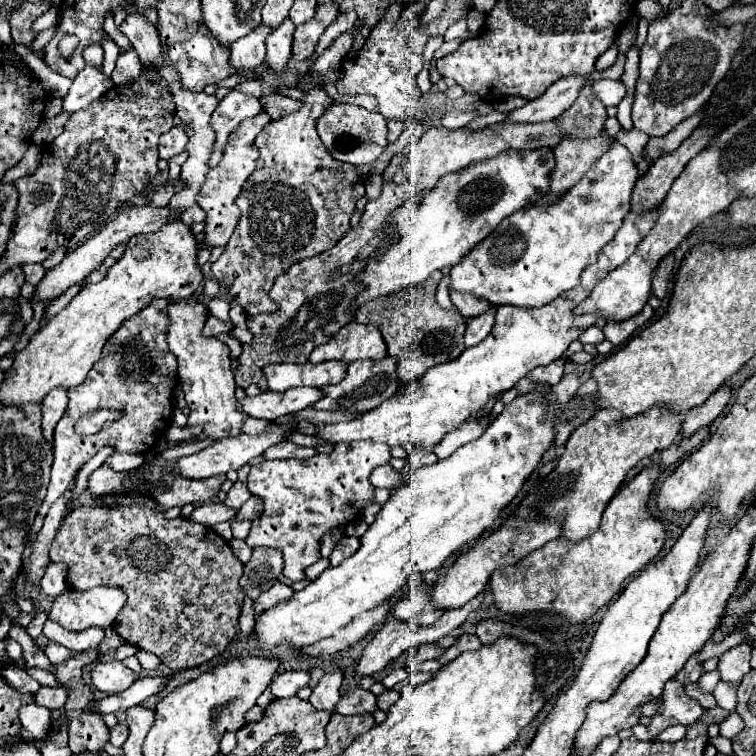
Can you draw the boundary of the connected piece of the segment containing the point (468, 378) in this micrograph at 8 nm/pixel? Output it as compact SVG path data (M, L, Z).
M649 211L645 215L633 215L629 213L621 225L621 229L617 231L617 235L601 249L601 255L599 259L589 265L583 273L581 273L581 283L573 289L573 291L567 291L565 295L557 297L553 303L547 303L543 307L537 307L537 309L521 309L521 307L513 307L513 305L501 305L497 311L495 311L495 325L493 325L493 331L489 333L487 339L483 339L479 345L475 347L469 347L463 351L463 355L459 355L457 359L453 361L447 361L443 365L435 365L431 367L423 377L421 377L421 385L419 389L415 391L407 391L405 387L401 391L397 391L391 399L383 401L379 407L351 419L351 421L341 421L341 423L321 423L321 427L317 427L317 437L331 443L331 445L337 445L337 443L343 443L343 441L361 441L361 439L369 439L369 441L375 441L375 443L385 443L385 445L405 445L405 443L413 443L415 447L419 449L425 449L425 451L433 451L433 447L437 443L441 443L441 439L455 431L465 419L469 419L473 413L477 413L491 397L503 393L503 391L509 391L511 387L515 387L515 383L519 379L523 379L527 375L527 371L535 369L537 365L549 365L551 361L555 359L561 359L569 347L571 341L575 341L579 337L579 333L583 333L587 327L595 325L597 323L597 315L573 315L573 309L585 299L591 295L595 283L599 283L609 271L613 271L615 267L619 267L621 263L625 263L637 243L649 233L649 229L653 227L653 219L655 219L655 211Z

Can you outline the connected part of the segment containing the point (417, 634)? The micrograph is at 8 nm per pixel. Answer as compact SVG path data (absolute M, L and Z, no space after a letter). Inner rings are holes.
M479 595L477 599L473 599L473 603L467 603L467 605L461 607L461 609L445 611L443 617L441 617L437 623L429 625L429 627L419 627L419 625L407 623L407 621L389 621L389 623L385 623L385 625L379 629L379 633L371 639L371 643L363 649L363 655L361 655L361 659L359 659L357 667L355 667L355 675L357 675L357 677L375 677L375 675L377 675L379 671L383 671L393 659L401 657L407 649L419 647L419 645L423 645L423 643L435 643L437 639L449 635L451 631L455 631L457 627L461 627L461 623L469 617L471 611L475 611L475 609L479 607L481 599L483 599L483 595Z

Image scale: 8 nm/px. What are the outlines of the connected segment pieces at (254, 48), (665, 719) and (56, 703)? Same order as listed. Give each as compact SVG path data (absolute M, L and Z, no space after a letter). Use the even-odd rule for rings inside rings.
M259 25L253 33L241 37L231 45L229 65L237 69L237 75L245 81L257 79L257 67L265 61L265 39L269 35L269 27Z
M669 681L665 685L665 691L657 703L657 711L649 721L649 733L651 735L659 735L661 731L665 731L671 725L693 725L699 717L703 715L703 707L697 701L691 701L691 697L687 697L683 685L679 685L677 681Z
M41 687L35 693L35 703L47 707L49 711L63 711L67 703L67 691L63 687Z

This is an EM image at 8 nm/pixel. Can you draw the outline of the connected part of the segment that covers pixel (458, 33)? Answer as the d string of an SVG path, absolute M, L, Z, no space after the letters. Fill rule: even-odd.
M461 19L459 23L453 23L449 29L447 29L447 33L445 33L445 41L451 41L451 39L469 39L469 33L467 33L469 29L467 29L467 25L465 25L465 19Z

